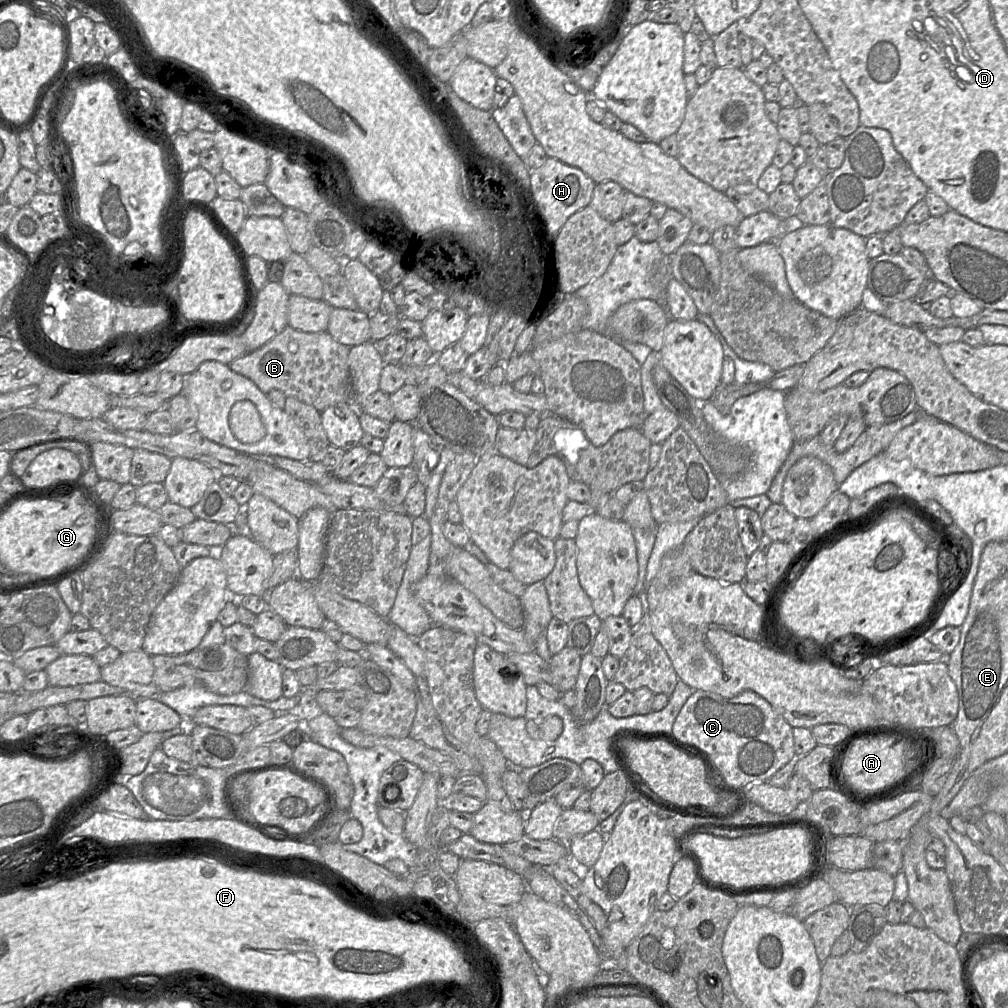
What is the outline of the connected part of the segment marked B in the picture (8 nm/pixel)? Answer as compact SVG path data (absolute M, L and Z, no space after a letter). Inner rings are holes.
M287 326L260 348L233 360L229 367L252 380L265 394L277 389L322 412L338 403L352 403L349 352L349 346L334 340L327 331L308 333Z

